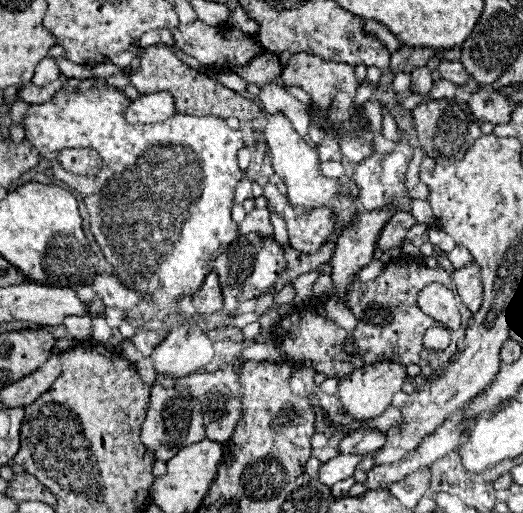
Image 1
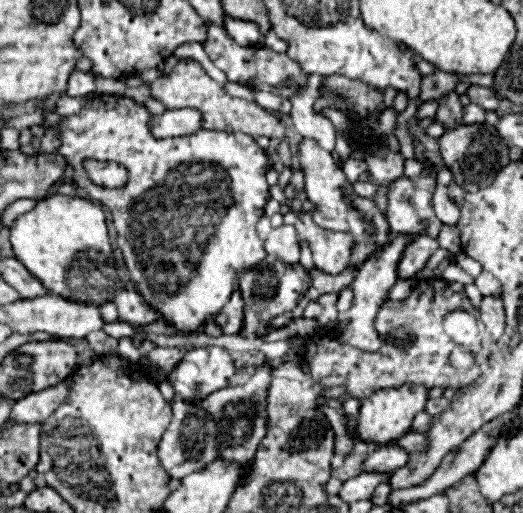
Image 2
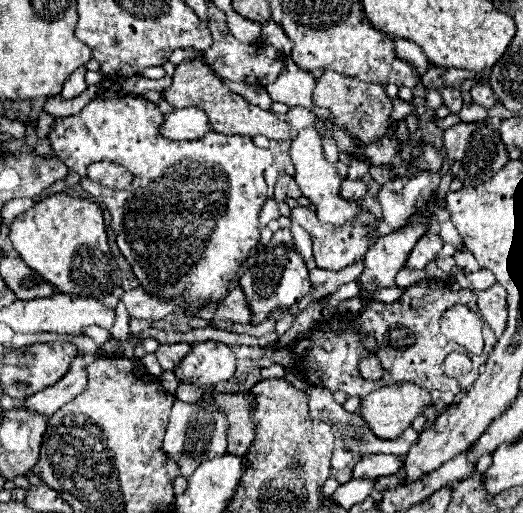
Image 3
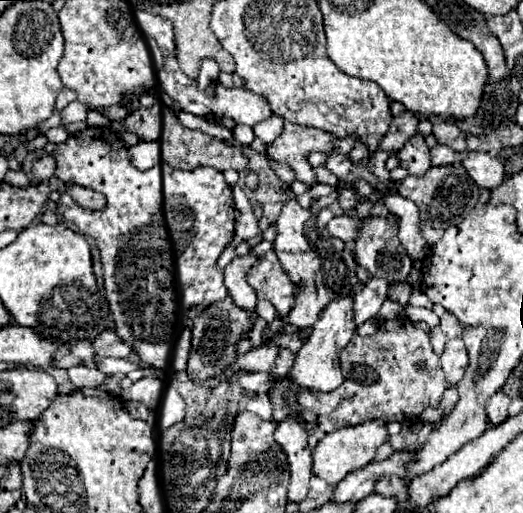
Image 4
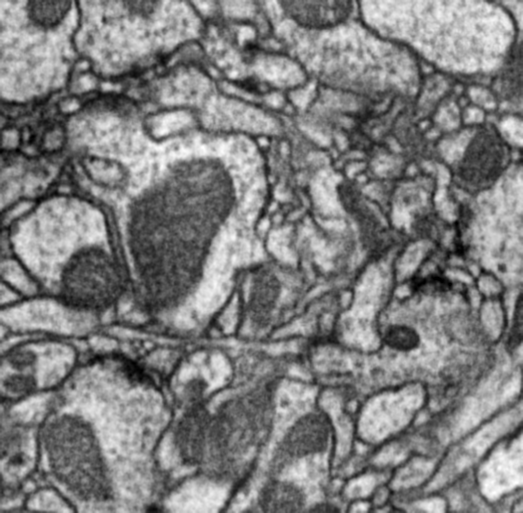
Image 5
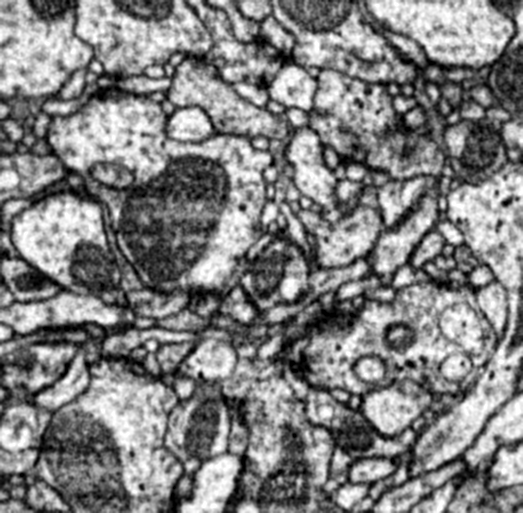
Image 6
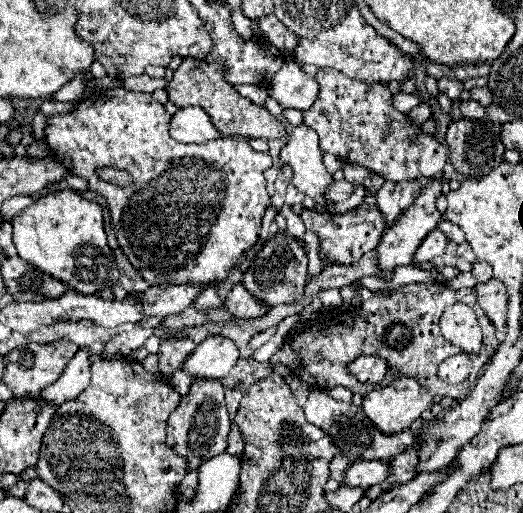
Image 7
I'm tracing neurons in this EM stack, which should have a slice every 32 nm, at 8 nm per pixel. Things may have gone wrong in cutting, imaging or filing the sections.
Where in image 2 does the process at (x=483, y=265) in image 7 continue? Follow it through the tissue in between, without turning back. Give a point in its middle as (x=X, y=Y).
(x=489, y=286)

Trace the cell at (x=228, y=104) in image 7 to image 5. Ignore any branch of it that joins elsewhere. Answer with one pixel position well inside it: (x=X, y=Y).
(x=189, y=85)

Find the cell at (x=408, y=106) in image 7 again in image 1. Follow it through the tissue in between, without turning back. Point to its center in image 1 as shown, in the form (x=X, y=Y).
(x=363, y=94)

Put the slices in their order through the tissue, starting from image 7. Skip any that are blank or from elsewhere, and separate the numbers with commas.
7, 6, 3, 1, 2, 5, 4

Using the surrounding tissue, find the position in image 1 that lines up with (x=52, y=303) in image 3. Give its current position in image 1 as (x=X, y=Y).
(x=28, y=291)

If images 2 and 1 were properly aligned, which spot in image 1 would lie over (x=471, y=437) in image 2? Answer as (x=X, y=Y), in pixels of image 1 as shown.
(x=451, y=413)

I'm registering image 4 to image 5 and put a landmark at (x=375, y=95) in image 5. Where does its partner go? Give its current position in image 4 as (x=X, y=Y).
(x=342, y=132)

